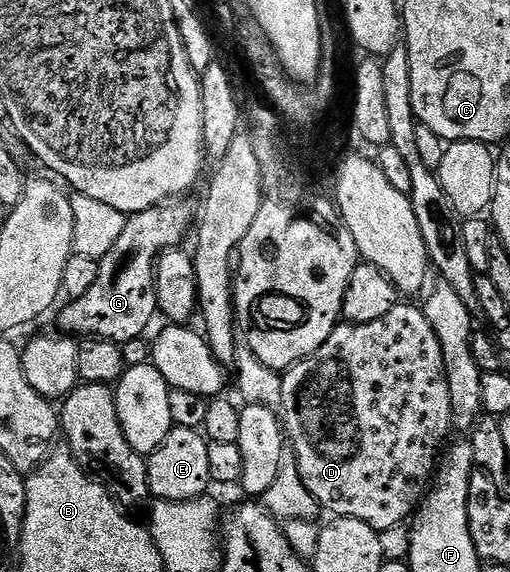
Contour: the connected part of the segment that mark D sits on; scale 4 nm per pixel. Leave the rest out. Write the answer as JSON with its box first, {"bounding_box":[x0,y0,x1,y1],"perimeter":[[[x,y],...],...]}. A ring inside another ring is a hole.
{"bounding_box":[281,304,455,532],"perimeter":[[[396,304],[389,312],[385,312],[385,316],[381,316],[381,320],[373,320],[373,324],[353,324],[344,321],[336,326],[329,340],[325,340],[325,344],[321,344],[317,352],[313,352],[283,374],[281,392],[281,421],[285,438],[294,453],[295,463],[305,488],[309,488],[309,492],[317,499],[320,507],[326,513],[328,510],[331,516],[356,518],[380,532],[404,525],[419,509],[419,504],[426,498],[433,481],[441,451],[452,437],[451,426],[453,427],[455,417],[449,400],[449,380],[445,376],[445,360],[441,356],[441,344],[437,344],[437,332],[433,332],[429,320],[425,320],[422,309],[418,305],[403,305]]]}

